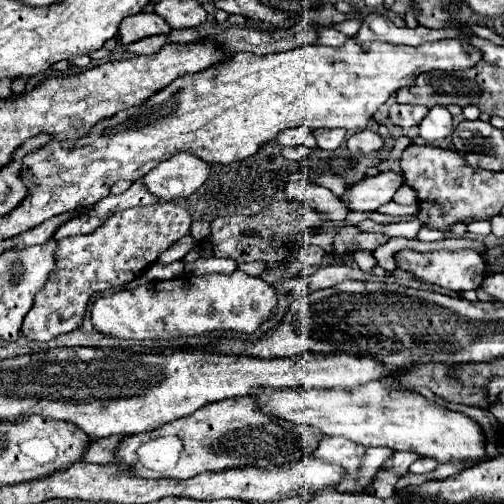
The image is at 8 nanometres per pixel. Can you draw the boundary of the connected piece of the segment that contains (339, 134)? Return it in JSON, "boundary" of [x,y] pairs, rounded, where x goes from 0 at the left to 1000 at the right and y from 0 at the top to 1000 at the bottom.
{"boundary":[[[641,254],[641,258],[625,258],[621,266],[625,266],[625,278],[629,278],[629,294],[657,302],[657,298],[669,298],[681,286],[688,258],[677,258],[677,254],[645,258]]]}

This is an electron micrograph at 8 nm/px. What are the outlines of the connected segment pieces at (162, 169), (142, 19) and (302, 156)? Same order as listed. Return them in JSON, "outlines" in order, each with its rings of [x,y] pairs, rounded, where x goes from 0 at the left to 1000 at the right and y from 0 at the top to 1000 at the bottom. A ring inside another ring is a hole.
{"outlines":[[[[359,302],[335,317],[323,317],[312,333],[304,333],[304,341],[296,341],[296,349],[284,353],[284,361],[315,397],[335,401],[391,381],[415,345],[415,321],[391,317],[391,310],[375,302]]],[[[268,28],[256,32],[240,44],[236,56],[236,71],[244,87],[264,87],[272,79],[280,79],[284,71],[308,71],[308,67],[331,67],[339,60],[339,52],[315,32],[315,28]]],[[[585,290],[585,294],[562,294],[558,306],[577,321],[601,321],[621,306],[621,298],[605,294],[605,290]]]]}

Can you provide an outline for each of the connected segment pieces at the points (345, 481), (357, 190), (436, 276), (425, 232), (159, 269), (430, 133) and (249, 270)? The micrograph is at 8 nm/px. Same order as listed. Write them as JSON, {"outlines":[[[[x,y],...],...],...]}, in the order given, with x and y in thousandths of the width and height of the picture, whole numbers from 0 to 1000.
{"outlines":[[[[637,865],[633,885],[621,893],[625,909],[637,909],[645,917],[665,917],[681,929],[681,948],[665,964],[669,976],[724,976],[732,980],[736,960],[712,964],[712,925],[724,905],[724,885],[692,877],[677,865]]],[[[752,341],[748,349],[724,349],[685,377],[673,393],[692,421],[740,421],[756,405],[776,401],[788,373],[800,365],[800,353],[784,341]]],[[[800,496],[796,508],[784,508],[788,532],[812,540],[835,560],[899,575],[899,579],[923,579],[923,575],[946,575],[958,560],[958,536],[962,536],[962,512],[942,496],[871,496],[871,500],[823,500],[823,496]]],[[[837,450],[827,464],[827,474],[843,480],[861,480],[881,474],[881,468],[875,458]]],[[[363,516],[339,520],[339,524],[315,524],[315,520],[308,520],[308,524],[300,524],[300,528],[288,536],[288,548],[292,548],[296,556],[339,556],[339,552],[351,552],[351,548],[363,544],[363,540],[359,540],[363,528],[367,528]]],[[[883,210],[855,214],[851,226],[831,246],[831,270],[843,274],[847,286],[879,278],[895,262],[899,262],[899,234]]],[[[506,516],[494,524],[474,524],[474,536],[482,536],[486,544],[498,544],[498,548],[518,548],[530,536],[530,524],[522,516]]]]}

